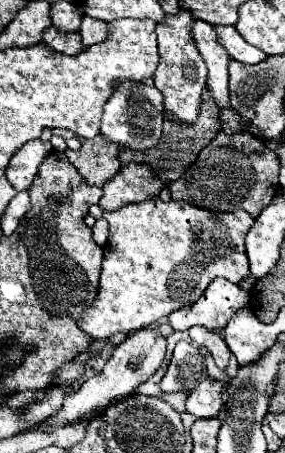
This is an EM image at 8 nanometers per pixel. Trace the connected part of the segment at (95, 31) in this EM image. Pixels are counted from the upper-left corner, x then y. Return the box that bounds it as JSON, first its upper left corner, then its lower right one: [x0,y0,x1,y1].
[79,16,109,46]

